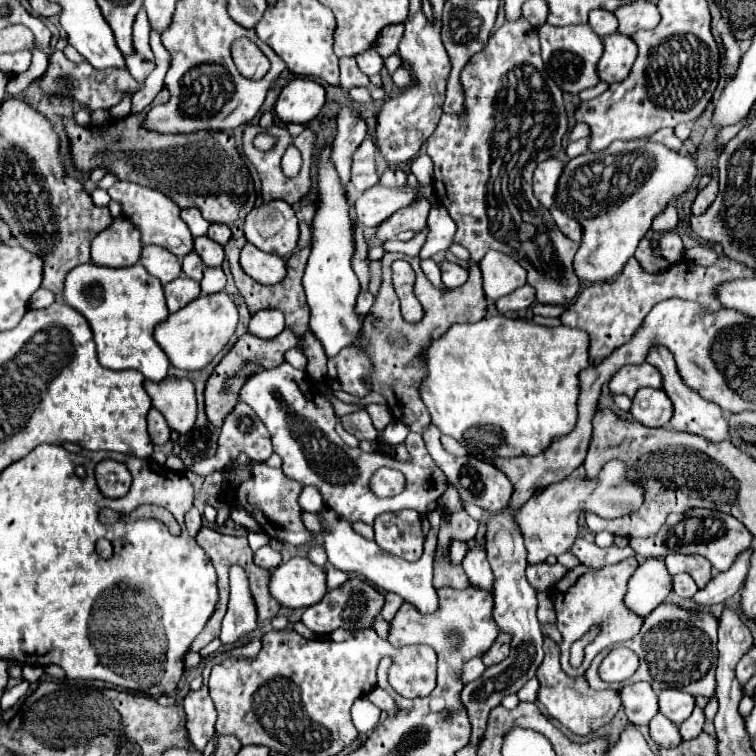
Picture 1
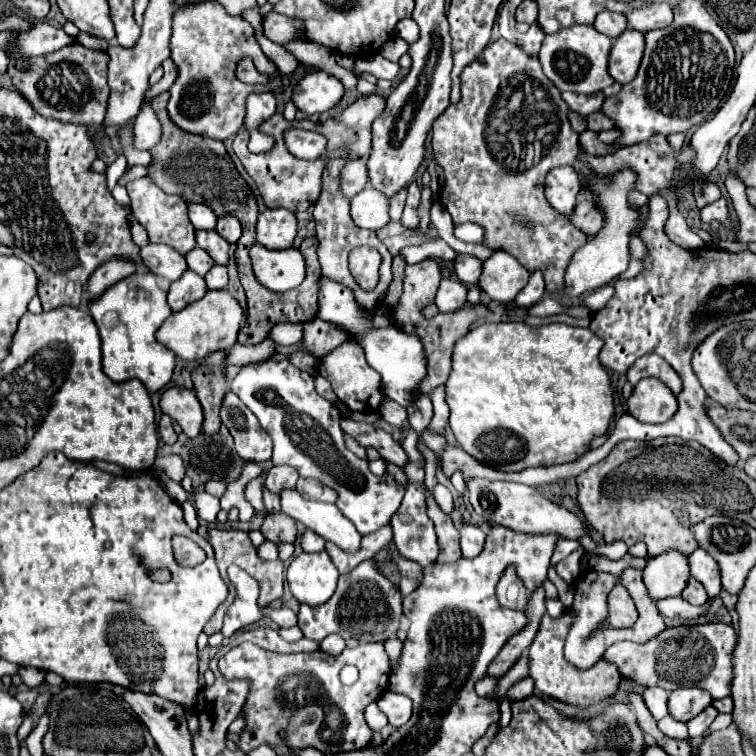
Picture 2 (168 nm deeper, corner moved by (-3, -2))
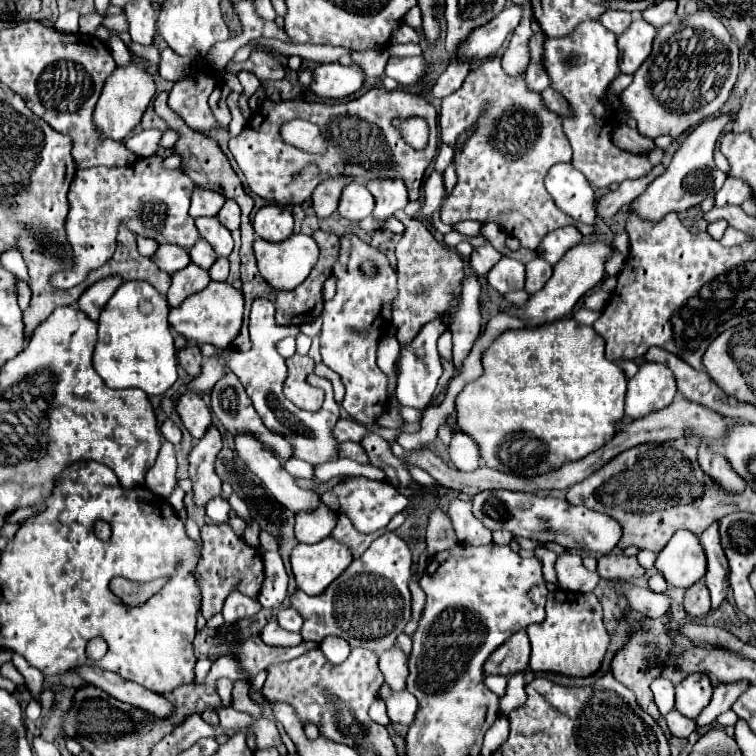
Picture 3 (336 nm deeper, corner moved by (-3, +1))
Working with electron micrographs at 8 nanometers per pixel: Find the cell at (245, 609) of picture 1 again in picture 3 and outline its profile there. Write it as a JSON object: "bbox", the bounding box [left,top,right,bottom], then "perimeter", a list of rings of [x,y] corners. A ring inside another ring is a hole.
{"bbox":[222,591,260,623],"perimeter":[[[232,591],[226,601],[224,601],[224,609],[222,609],[222,615],[224,615],[224,621],[226,623],[236,623],[244,617],[252,617],[260,611],[260,603],[252,597],[246,597],[246,595],[240,595],[238,591]]]}

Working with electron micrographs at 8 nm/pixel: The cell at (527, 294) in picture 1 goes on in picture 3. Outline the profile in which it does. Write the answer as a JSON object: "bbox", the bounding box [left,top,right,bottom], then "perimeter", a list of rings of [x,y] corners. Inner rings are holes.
{"bbox":[526,257,552,293],"perimeter":[[[536,257],[530,263],[526,263],[526,291],[528,293],[540,291],[550,277],[552,277],[552,265],[544,261],[542,257]]]}

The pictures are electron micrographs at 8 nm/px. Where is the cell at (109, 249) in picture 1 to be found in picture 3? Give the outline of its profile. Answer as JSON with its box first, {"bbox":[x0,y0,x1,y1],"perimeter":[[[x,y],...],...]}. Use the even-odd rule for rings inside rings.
{"bbox":[78,277,120,321],"perimeter":[[[106,277],[104,281],[98,281],[96,285],[88,287],[82,297],[78,299],[80,311],[84,311],[92,321],[98,321],[100,311],[104,309],[106,301],[112,297],[112,293],[120,287],[120,277]]]}

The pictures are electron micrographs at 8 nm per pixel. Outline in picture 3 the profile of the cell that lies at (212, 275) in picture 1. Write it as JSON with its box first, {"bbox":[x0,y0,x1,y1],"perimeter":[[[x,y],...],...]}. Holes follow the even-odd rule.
{"bbox":[208,257,230,281],"perimeter":[[[218,257],[216,263],[208,269],[210,279],[212,279],[212,281],[226,281],[226,279],[228,279],[228,269],[230,269],[228,259],[226,259],[226,257]]]}

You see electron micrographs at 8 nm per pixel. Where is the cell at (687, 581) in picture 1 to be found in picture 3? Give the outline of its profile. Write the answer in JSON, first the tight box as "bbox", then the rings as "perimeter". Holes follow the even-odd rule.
{"bbox":[684,581,710,617],"perimeter":[[[698,581],[686,589],[684,609],[690,617],[704,617],[710,613],[710,593],[702,581]]]}

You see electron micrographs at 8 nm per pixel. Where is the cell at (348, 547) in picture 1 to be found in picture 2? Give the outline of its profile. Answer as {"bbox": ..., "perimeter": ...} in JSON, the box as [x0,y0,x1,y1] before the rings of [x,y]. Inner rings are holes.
{"bbox":[280,490,360,554],"perimeter":[[[296,490],[284,492],[280,504],[284,514],[292,516],[308,530],[314,530],[326,542],[332,542],[340,550],[350,554],[360,550],[360,532],[356,532],[356,526],[342,516],[336,504],[304,500]]]}

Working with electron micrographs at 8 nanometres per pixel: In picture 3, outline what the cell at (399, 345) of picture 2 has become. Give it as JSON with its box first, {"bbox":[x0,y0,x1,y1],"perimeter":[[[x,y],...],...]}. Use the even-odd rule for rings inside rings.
{"bbox":[396,319,446,409],"perimeter":[[[440,319],[430,321],[428,325],[424,325],[424,329],[420,329],[420,333],[416,335],[416,341],[412,341],[412,345],[408,349],[400,351],[400,363],[398,363],[400,375],[398,375],[398,385],[396,385],[396,397],[398,397],[400,405],[414,407],[414,409],[426,409],[428,403],[432,401],[438,377],[442,375],[436,341],[444,331],[446,331],[446,325]]]}

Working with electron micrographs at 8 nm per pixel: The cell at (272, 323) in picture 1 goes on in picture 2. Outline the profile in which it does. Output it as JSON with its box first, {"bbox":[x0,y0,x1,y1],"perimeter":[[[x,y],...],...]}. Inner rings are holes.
{"bbox":[270,322,302,346],"perimeter":[[[280,322],[270,330],[270,338],[280,346],[294,346],[302,340],[302,326]]]}

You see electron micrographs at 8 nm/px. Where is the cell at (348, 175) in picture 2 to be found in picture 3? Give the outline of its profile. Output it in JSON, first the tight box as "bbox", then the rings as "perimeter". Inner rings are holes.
{"bbox":[312,177,352,219],"perimeter":[[[336,177],[336,179],[322,181],[314,189],[314,193],[312,193],[312,209],[314,209],[318,219],[328,219],[336,211],[336,205],[340,201],[340,193],[348,183],[352,183],[352,181],[348,181],[348,177]]]}

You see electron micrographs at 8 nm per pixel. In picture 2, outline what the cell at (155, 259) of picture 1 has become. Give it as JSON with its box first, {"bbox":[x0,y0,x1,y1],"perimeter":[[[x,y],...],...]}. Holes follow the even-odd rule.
{"bbox":[140,244,188,282],"perimeter":[[[148,244],[140,248],[140,258],[152,274],[162,276],[168,282],[178,280],[188,270],[184,256],[180,256],[174,248],[168,248],[166,244]]]}

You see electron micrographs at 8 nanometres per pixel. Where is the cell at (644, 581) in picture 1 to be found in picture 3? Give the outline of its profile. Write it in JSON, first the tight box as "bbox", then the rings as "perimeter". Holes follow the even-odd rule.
{"bbox":[654,529,706,589],"perimeter":[[[680,529],[658,553],[654,565],[670,585],[688,589],[706,575],[706,553],[698,535]]]}

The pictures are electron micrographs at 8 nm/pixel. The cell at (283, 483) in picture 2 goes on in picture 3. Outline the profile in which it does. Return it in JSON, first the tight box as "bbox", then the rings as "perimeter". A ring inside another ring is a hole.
{"bbox":[284,459,314,479],"perimeter":[[[288,459],[286,463],[284,463],[284,467],[288,467],[288,471],[290,471],[290,475],[294,475],[295,478],[303,478],[310,479],[314,473],[314,467],[312,465],[308,465],[306,461],[302,461],[302,459]]]}

